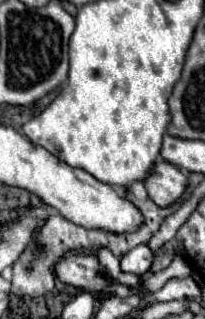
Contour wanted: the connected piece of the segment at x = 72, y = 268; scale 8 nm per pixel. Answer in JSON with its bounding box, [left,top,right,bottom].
[56,254,136,296]

